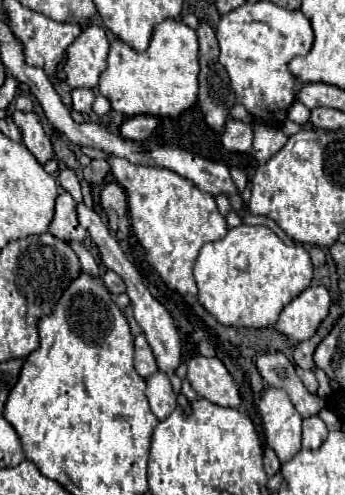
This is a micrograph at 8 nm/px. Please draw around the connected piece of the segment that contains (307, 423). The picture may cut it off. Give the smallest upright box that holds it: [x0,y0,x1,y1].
[302,414,326,450]

